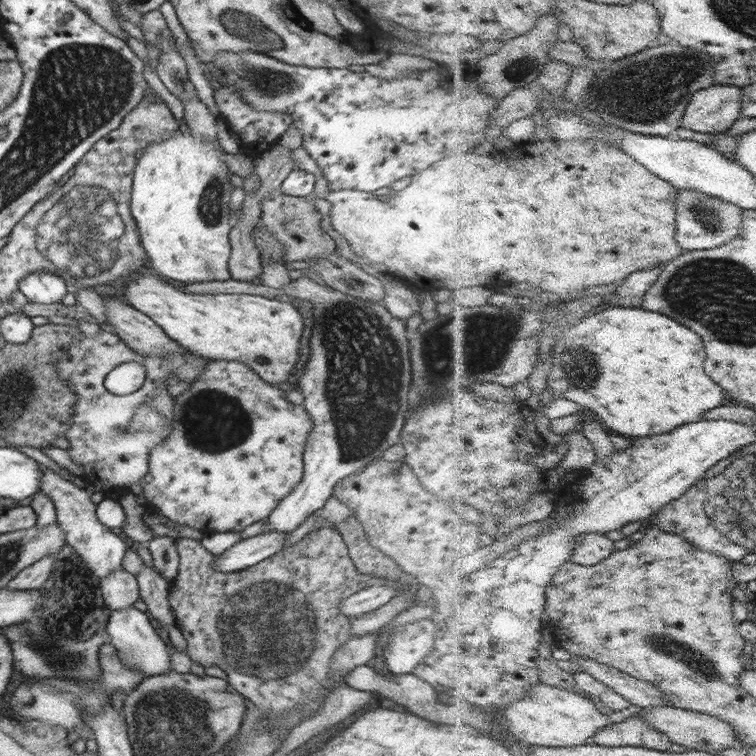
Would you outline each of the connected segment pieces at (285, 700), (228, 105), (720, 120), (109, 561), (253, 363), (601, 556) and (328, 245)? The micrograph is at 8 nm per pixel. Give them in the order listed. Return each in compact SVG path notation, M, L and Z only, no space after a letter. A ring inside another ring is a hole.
M320 528L310 531L302 540L295 542L289 547L284 547L280 552L274 554L270 558L259 562L258 564L249 566L244 570L238 572L223 573L217 571L213 567L213 562L216 560L214 553L208 552L204 548L201 541L196 539L190 539L188 537L179 538L176 540L177 551L179 554L179 569L178 574L174 577L174 580L169 585L169 603L175 611L175 624L177 628L182 632L183 636L188 643L187 656L195 662L195 664L217 664L217 668L220 668L228 676L228 684L232 691L238 692L246 699L249 699L254 706L260 709L260 712L266 713L290 713L292 709L296 709L298 705L304 705L304 722L312 719L319 707L325 702L327 694L333 689L329 682L329 678L332 677L332 656L338 651L340 646L346 644L352 638L350 632L350 623L354 618L344 616L339 609L339 604L349 596L356 594L359 590L368 587L371 583L376 582L376 577L371 576L369 573L359 573L352 559L348 556L348 549L344 544L344 540L341 537L340 531L336 528ZM298 606L304 606L304 612L302 612L302 620L298 620Z
M216 86L213 96L222 118L228 120L231 127L236 130L239 141L244 143L244 150L252 150L252 148L258 148L258 150L262 150L262 148L264 150L270 149L293 124L293 118L285 112L254 110L241 99L237 90Z
M719 84L699 90L687 108L685 128L709 134L725 133L743 114L744 89Z
M40 465L43 475L38 491L43 492L54 503L57 523L65 534L65 543L70 544L76 550L76 554L82 558L96 577L102 578L115 570L124 569L122 559L128 550L126 542L97 519L97 504L84 489L70 481L65 481L49 467Z
M148 268L138 271L124 288L128 305L154 321L172 340L190 353L211 360L236 360L255 370L262 380L273 385L287 382L300 358L303 318L293 304L249 294L193 294L179 290L180 285L157 276Z
M586 533L578 537L575 542L573 561L588 566L605 564L607 558L614 555L616 551L616 541L608 538L605 533Z
M278 189L262 200L260 206L264 227L286 247L285 260L313 259L336 250L334 237L326 234L320 226L322 214L316 210L308 198L285 196L282 190Z

